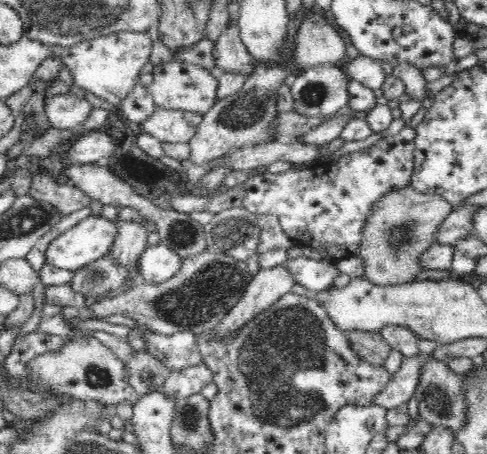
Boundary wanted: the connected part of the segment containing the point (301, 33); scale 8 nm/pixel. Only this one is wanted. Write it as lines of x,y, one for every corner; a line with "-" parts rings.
308,11
295,36
293,66
306,70
320,65
336,65
344,54
344,39
328,24
322,11

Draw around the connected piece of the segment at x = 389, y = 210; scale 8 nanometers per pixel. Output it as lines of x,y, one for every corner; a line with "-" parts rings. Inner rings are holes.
411,185
402,190
392,190
380,198
368,218
361,250
358,256
365,264
362,278
377,286
396,286
411,283
422,272
420,258
434,243
436,230
454,211
454,206
437,194
424,194

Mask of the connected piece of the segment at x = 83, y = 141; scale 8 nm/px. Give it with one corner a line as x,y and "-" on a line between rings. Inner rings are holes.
96,130
70,142
65,156
68,160
82,164
102,163
102,158
112,156
114,148
112,137
104,131

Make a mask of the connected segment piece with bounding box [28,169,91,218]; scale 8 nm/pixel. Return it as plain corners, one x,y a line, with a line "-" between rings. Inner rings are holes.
40,169
32,174
29,193
32,198
40,202
48,202
56,207
61,218
89,206
91,198
71,182
59,184
48,173
41,173

